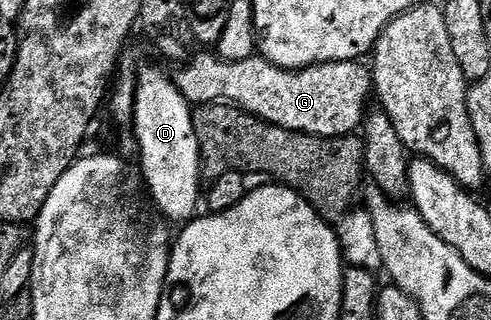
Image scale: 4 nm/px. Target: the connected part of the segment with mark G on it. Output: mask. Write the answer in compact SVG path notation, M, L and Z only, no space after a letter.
M212 54L190 57L190 107L229 103L247 114L254 114L273 126L293 130L296 134L314 134L317 138L343 138L362 125L374 93L373 76L368 65L360 61L325 62L306 70L284 70L266 58L252 56L238 62L227 62Z

